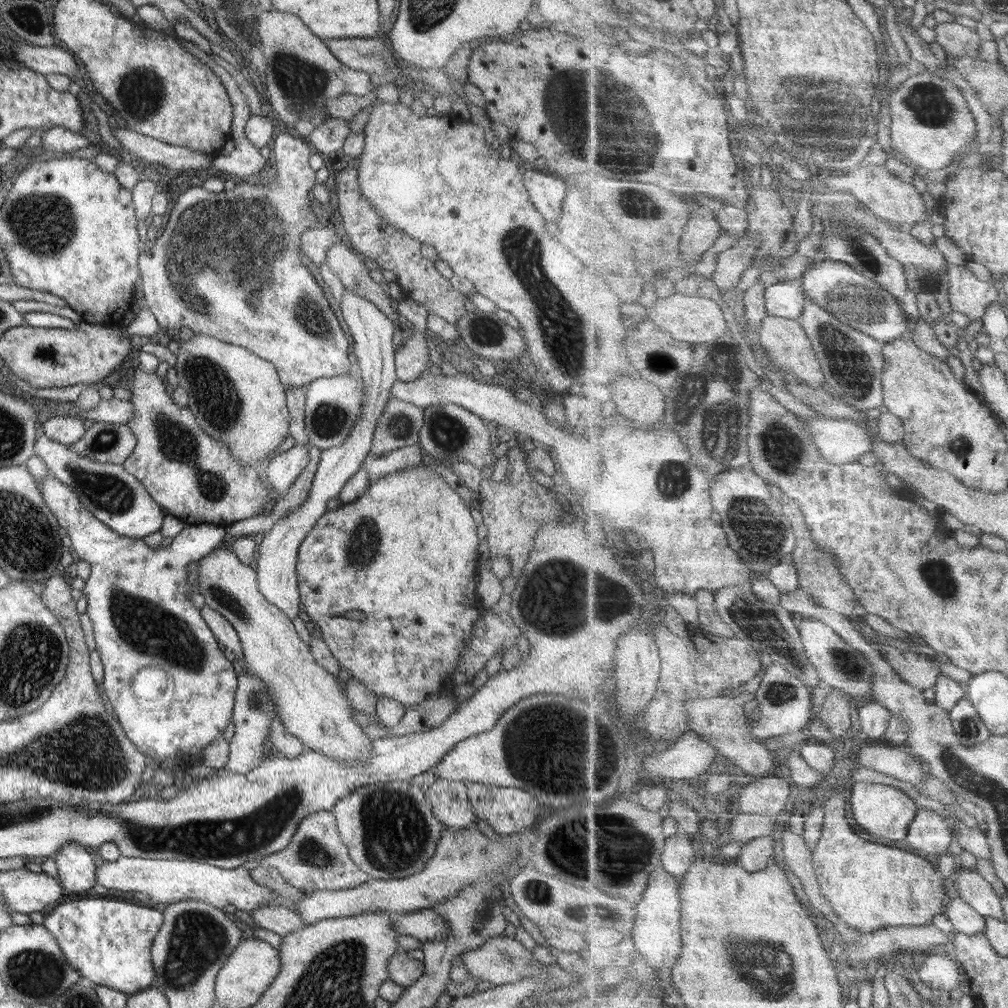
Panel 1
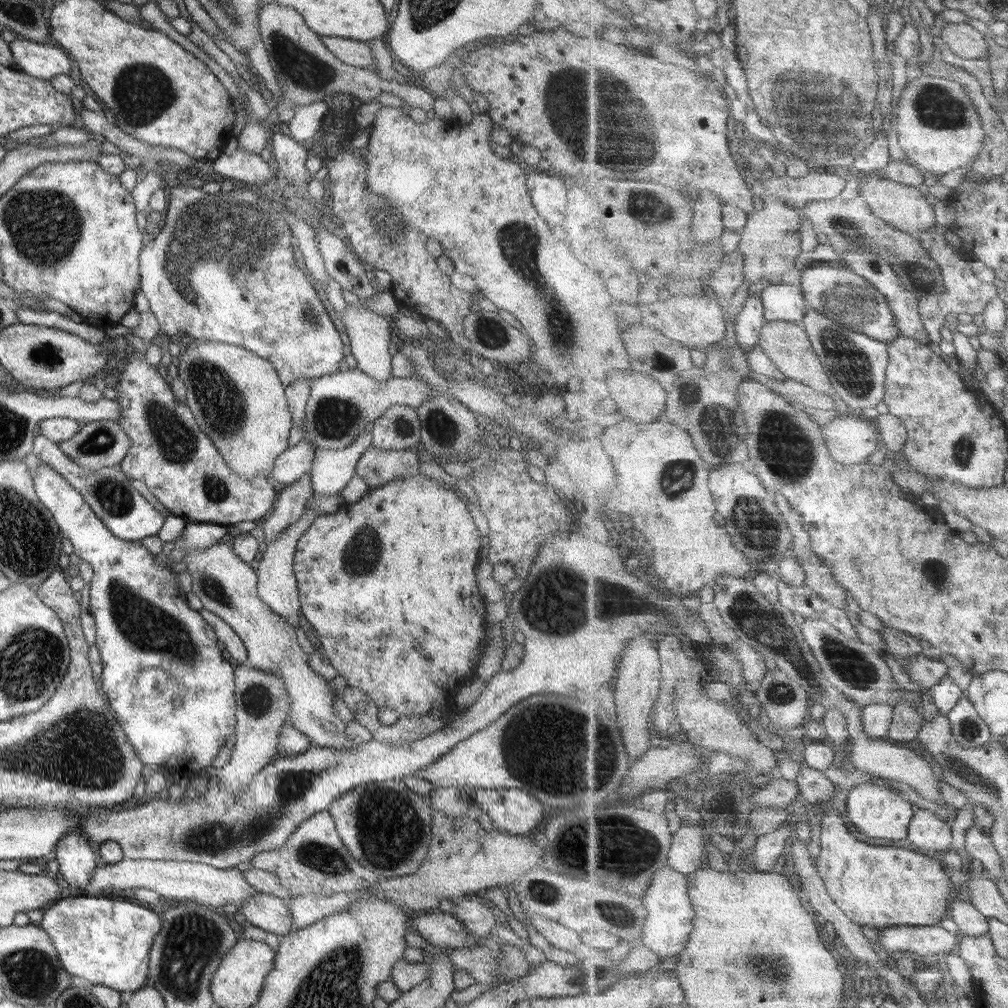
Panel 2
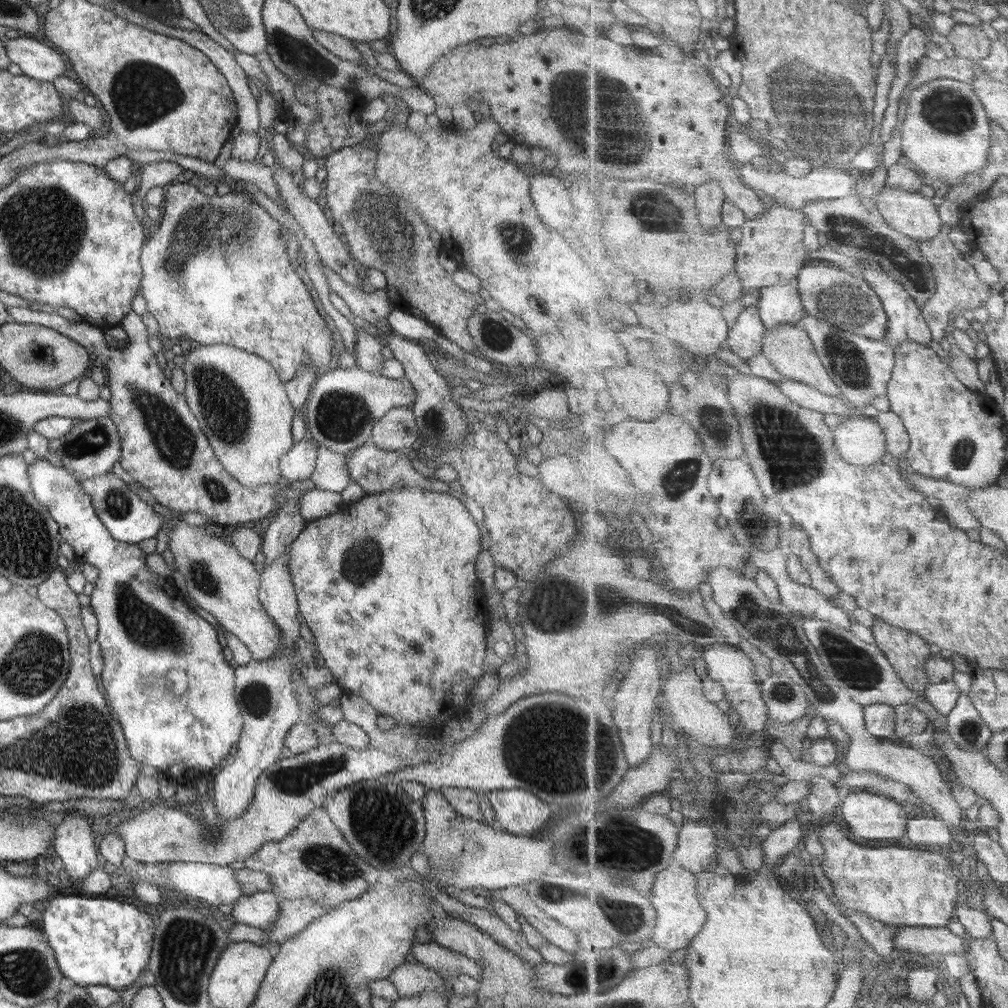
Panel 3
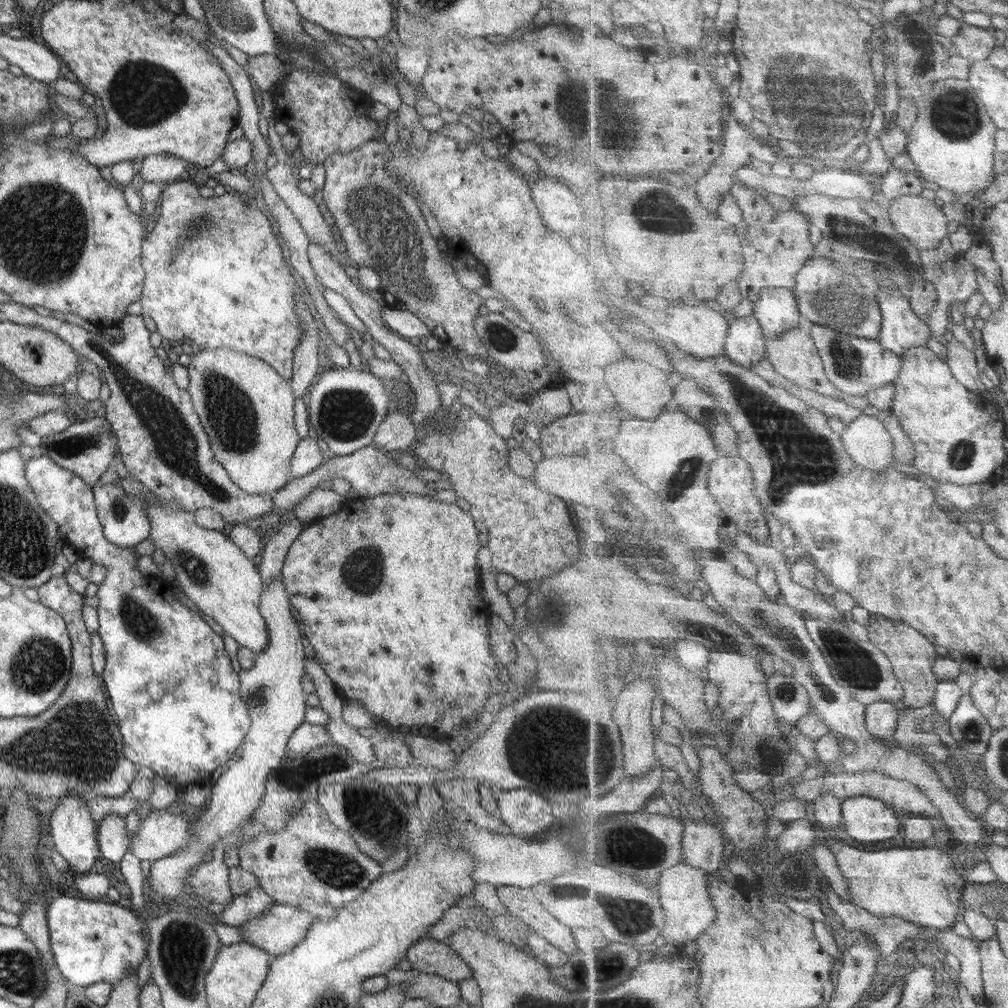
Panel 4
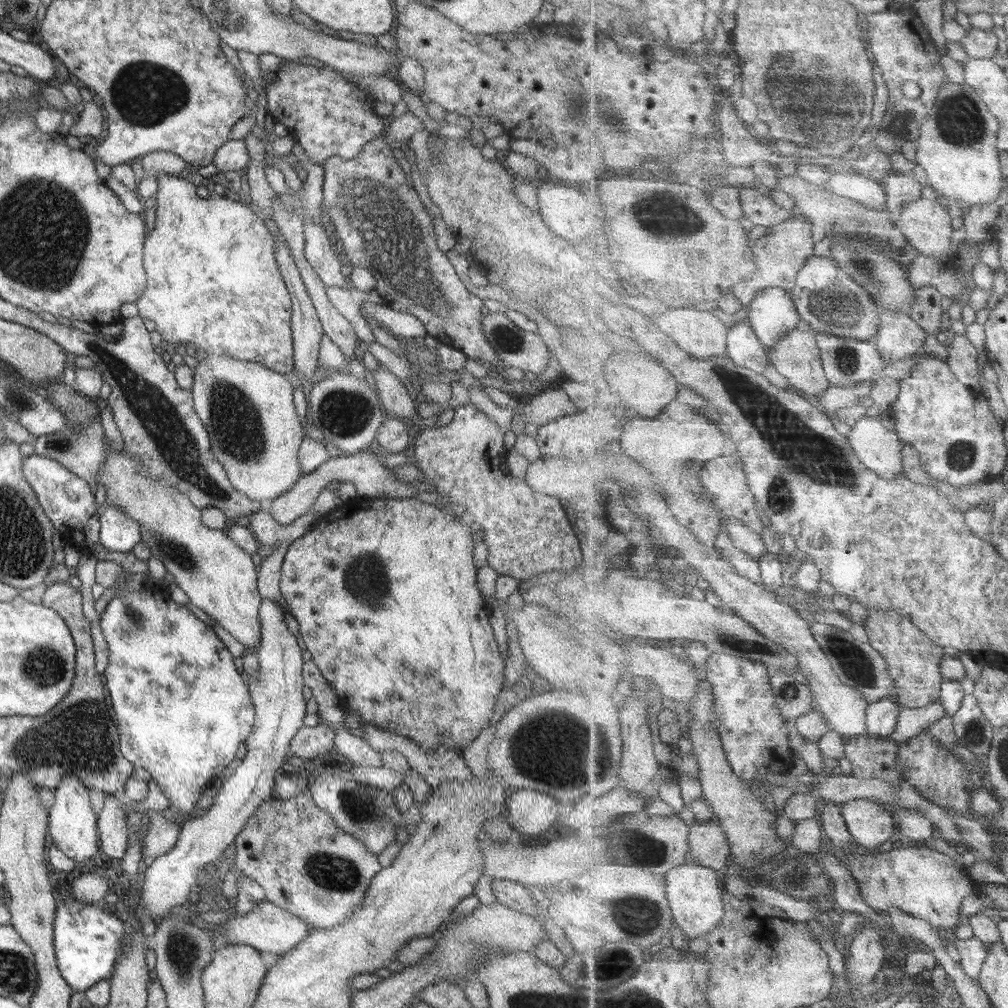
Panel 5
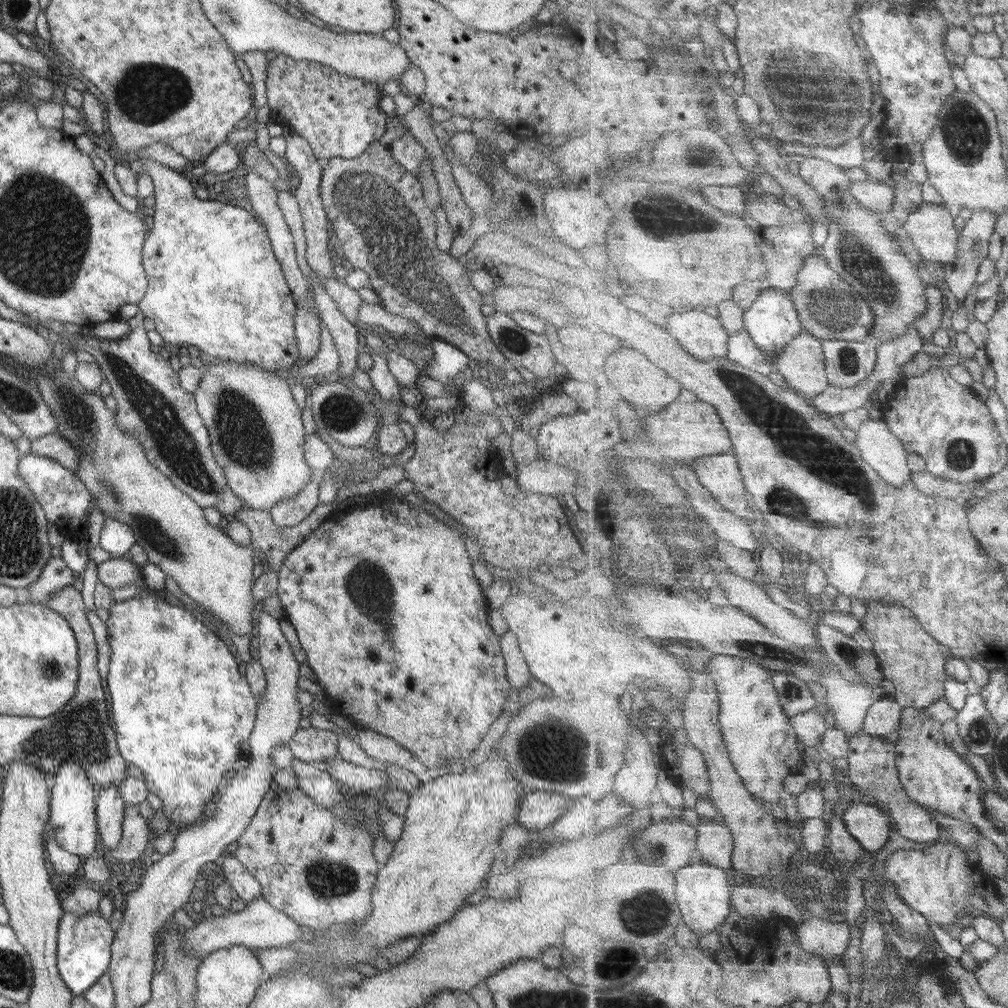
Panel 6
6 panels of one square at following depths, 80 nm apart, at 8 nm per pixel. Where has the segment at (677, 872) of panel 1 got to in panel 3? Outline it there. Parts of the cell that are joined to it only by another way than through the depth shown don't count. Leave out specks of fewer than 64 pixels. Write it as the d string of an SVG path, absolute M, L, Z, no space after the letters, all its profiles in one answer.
M684 820L674 860L681 868L697 875L712 871L717 864L717 836L704 823Z

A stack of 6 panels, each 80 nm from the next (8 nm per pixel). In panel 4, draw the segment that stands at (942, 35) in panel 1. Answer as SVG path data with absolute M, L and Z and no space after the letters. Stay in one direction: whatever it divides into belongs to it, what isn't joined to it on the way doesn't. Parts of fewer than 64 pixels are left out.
M962 23L960 33L951 38L955 52L969 60L985 61L995 48L995 37L988 28Z

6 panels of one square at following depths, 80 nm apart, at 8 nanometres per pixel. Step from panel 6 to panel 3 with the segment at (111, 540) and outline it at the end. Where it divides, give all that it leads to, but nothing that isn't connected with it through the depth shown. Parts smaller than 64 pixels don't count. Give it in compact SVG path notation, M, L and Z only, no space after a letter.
M63 467L73 478L78 480L81 488L90 496L97 518L102 522L111 538L125 544L137 544L141 540L155 537L160 530L160 518L153 509L130 491L128 485L110 471L91 479L81 479L77 473Z

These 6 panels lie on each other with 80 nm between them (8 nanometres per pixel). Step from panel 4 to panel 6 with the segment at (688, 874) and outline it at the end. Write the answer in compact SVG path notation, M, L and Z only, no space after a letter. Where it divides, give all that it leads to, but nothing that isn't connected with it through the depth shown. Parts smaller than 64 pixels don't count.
M700 860L694 861L689 866L684 866L675 872L675 886L678 903L683 915L682 922L689 929L700 936L719 929L728 920L732 913L732 890L733 879L730 870L725 871L711 863Z

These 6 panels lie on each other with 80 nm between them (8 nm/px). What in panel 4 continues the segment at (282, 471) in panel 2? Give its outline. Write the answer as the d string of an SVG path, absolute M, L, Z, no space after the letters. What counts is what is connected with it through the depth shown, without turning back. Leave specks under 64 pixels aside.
M312 435L300 439L289 461L290 477L300 478L318 468L323 456L321 447L322 445Z

